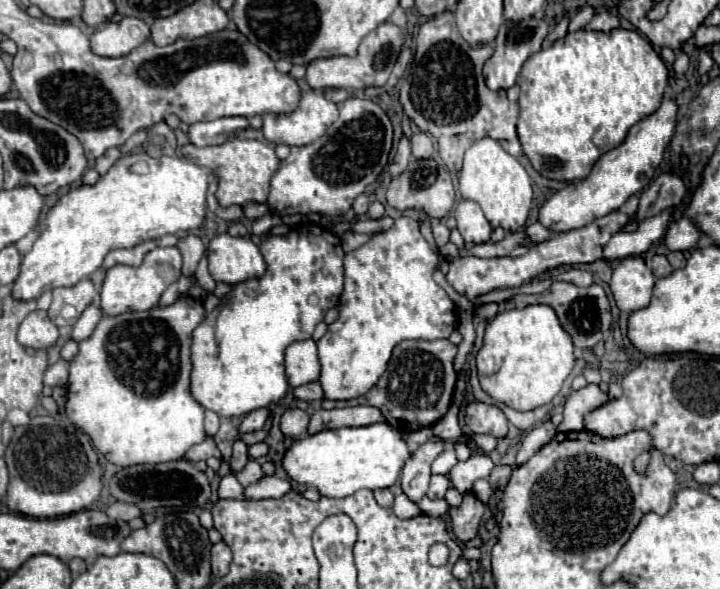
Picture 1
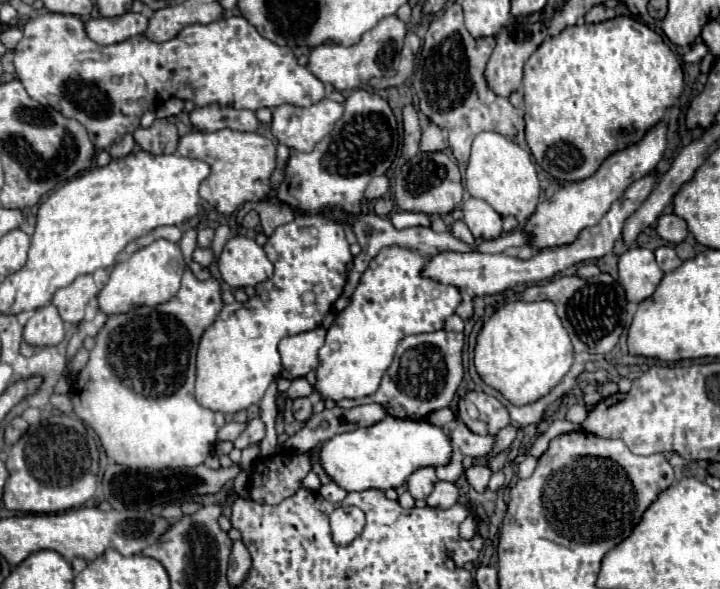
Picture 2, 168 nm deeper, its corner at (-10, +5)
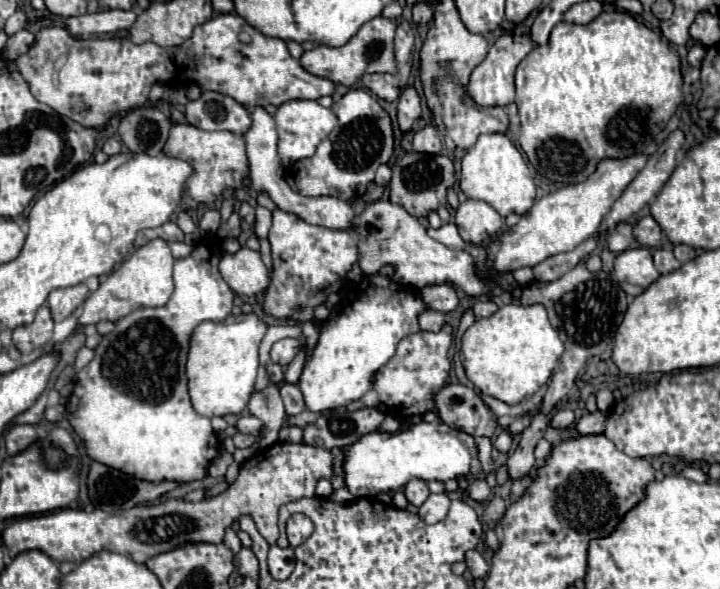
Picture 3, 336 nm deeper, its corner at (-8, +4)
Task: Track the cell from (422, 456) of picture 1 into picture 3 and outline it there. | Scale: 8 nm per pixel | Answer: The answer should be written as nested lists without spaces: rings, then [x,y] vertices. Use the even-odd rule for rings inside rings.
[[[412,478],[406,486],[404,486],[404,494],[408,498],[410,504],[414,506],[422,506],[422,502],[430,496],[430,490],[428,490],[428,484],[420,478]]]

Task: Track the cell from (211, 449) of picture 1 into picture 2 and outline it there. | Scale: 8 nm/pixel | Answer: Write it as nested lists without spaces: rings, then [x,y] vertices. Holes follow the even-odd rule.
[[[226,423],[218,431],[218,441],[234,441],[246,427],[248,427],[248,423]]]

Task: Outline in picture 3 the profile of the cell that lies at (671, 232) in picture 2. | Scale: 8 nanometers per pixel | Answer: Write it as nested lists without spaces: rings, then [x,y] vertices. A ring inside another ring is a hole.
[[[652,216],[642,218],[634,226],[634,236],[642,246],[648,246],[648,248],[658,248],[662,244],[662,240],[664,240],[664,232],[662,232],[660,224]]]

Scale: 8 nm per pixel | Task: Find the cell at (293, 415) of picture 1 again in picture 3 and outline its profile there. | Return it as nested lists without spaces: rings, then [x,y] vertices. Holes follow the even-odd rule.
[[[282,384],[280,392],[282,392],[282,400],[284,400],[288,416],[294,416],[294,414],[300,414],[300,412],[306,410],[304,396],[302,396],[302,392],[300,392],[298,386],[294,386],[294,384]]]

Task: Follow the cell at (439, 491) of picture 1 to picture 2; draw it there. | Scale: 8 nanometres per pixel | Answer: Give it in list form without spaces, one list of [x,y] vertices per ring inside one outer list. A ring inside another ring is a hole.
[[[438,481],[434,485],[434,491],[426,499],[426,503],[436,509],[448,509],[456,501],[458,501],[458,487],[454,483],[446,483],[446,481]]]

